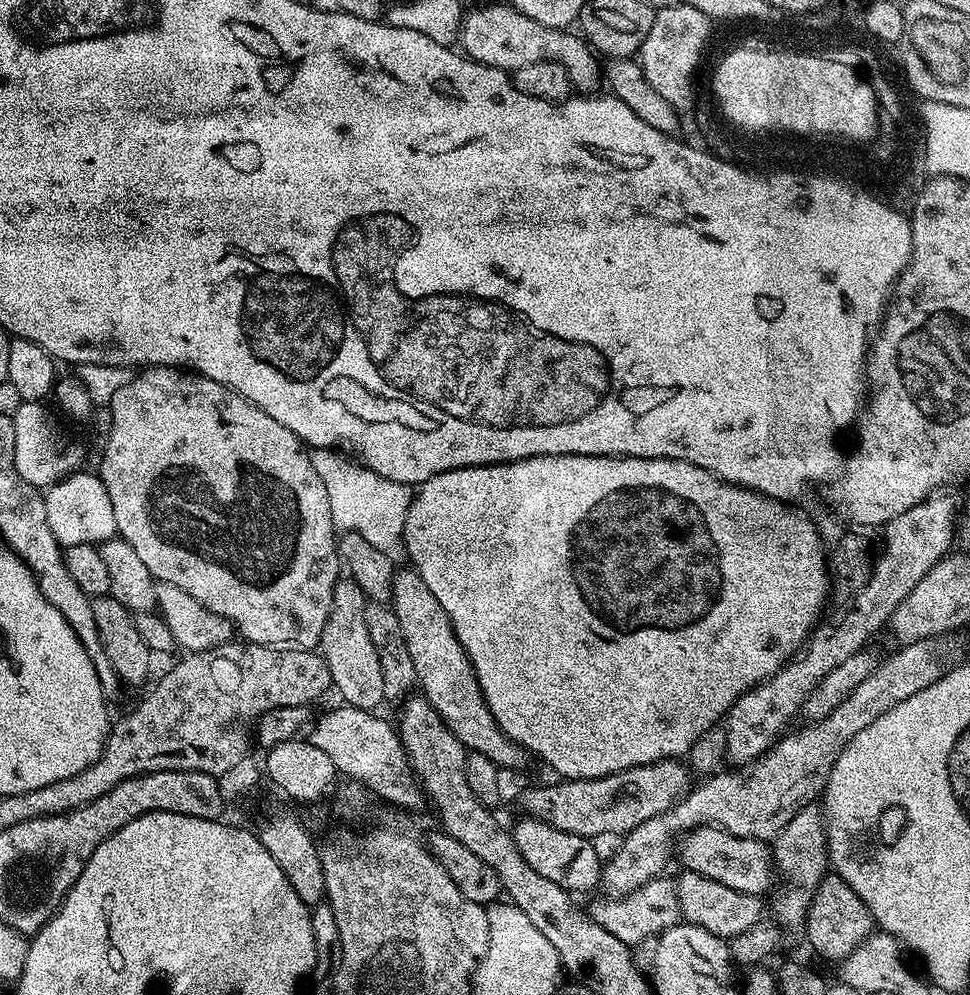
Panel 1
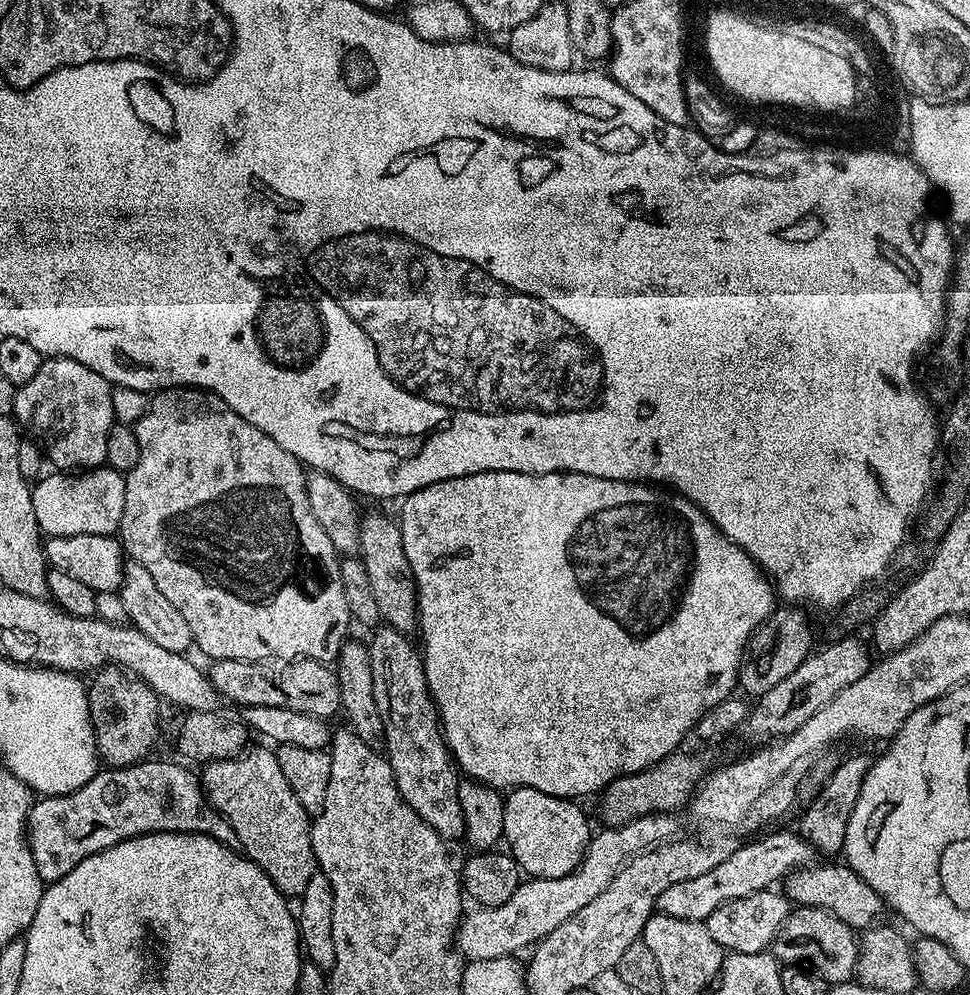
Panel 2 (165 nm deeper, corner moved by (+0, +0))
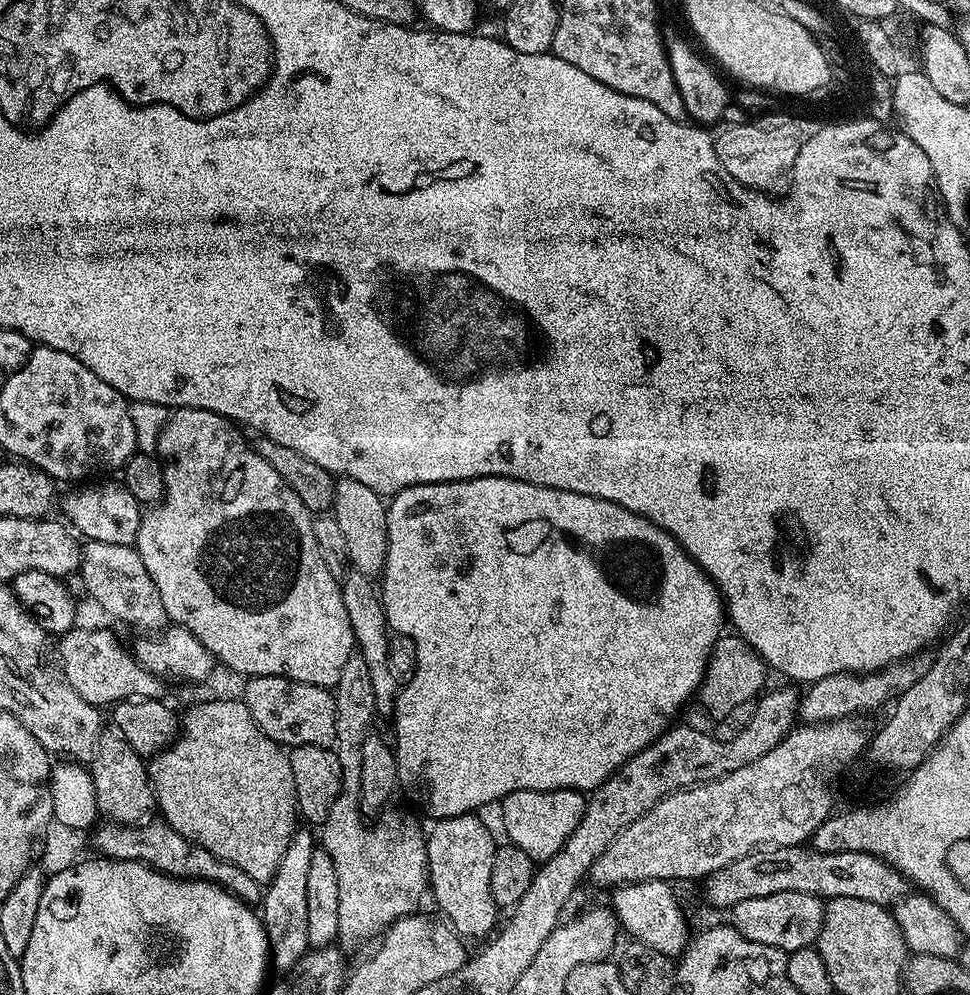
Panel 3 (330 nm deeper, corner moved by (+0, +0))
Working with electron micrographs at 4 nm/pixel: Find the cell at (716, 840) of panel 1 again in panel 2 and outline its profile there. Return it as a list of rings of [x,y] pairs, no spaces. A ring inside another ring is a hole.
[[[813,862],[807,868],[797,868],[783,881],[782,888],[793,905],[806,908],[821,908],[834,918],[846,922],[854,930],[871,928],[883,912],[886,912],[884,899],[864,879],[848,867],[847,863],[819,864]]]

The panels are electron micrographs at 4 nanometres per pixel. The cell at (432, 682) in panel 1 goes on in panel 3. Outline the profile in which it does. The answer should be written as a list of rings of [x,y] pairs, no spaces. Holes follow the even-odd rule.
[[[349,476],[337,479],[335,483],[330,512],[335,516],[338,527],[346,537],[347,563],[352,564],[351,567],[364,576],[379,577],[384,570],[386,546],[388,545],[388,535],[386,534],[388,509],[385,497],[381,496],[379,492],[370,490],[370,486]]]

